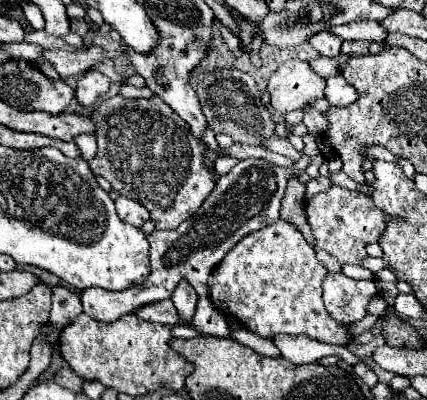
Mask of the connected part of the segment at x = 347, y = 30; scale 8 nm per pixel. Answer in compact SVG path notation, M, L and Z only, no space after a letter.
M363 20L363 22L351 22L341 26L327 26L327 32L333 32L341 40L367 40L367 42L381 42L385 44L389 32L377 22L377 20Z

